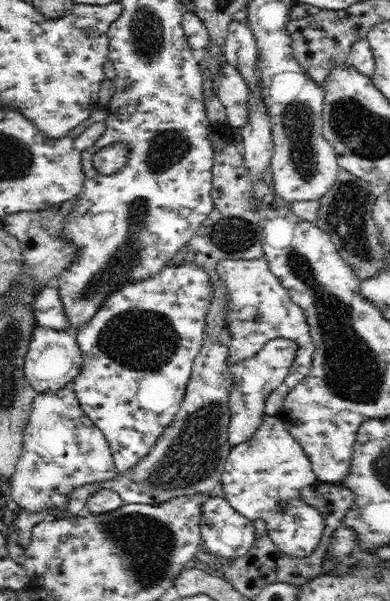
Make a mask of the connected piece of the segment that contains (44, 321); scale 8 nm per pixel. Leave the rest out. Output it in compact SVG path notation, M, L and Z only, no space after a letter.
M50 285L42 288L31 303L31 309L34 320L42 327L71 331L57 286Z

